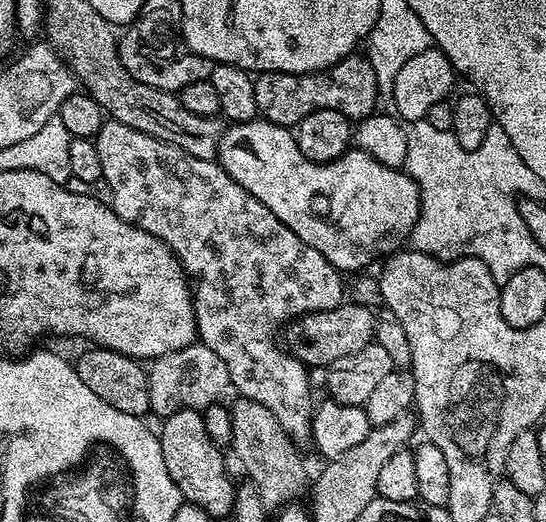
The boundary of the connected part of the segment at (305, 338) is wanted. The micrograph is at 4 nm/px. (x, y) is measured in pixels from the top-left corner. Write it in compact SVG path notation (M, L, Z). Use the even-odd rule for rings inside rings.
M345 301L331 310L315 311L300 316L285 329L287 349L308 367L326 367L340 357L357 353L374 340L377 322L374 310L361 303Z

